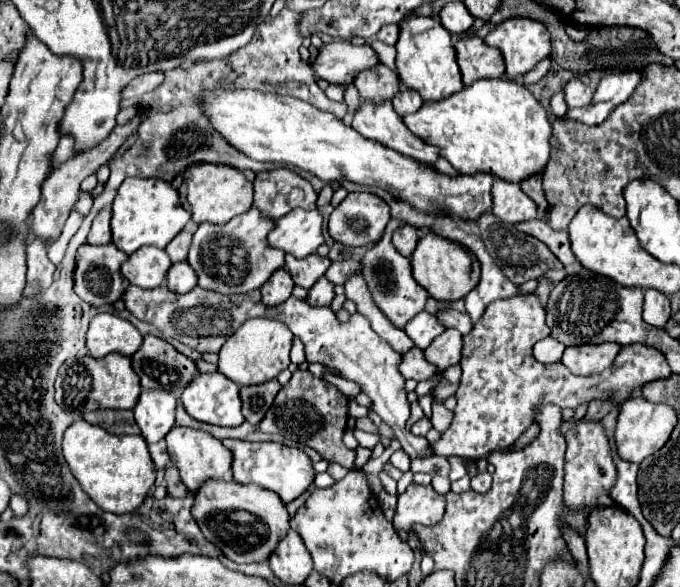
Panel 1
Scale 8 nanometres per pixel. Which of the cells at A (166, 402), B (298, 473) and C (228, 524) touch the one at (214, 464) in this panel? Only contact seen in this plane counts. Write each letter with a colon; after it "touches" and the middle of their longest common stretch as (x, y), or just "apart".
A: touches (168, 432)
B: touches (232, 458)
C: touches (214, 479)

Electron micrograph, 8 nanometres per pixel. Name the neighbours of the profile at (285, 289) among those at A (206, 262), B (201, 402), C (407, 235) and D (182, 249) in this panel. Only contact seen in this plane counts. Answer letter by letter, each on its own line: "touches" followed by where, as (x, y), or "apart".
A: touches (270, 276)
B: apart
C: apart
D: apart

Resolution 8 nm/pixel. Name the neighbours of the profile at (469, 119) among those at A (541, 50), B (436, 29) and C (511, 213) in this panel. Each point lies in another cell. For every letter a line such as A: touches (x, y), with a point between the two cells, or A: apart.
A: touches (510, 79)
B: touches (446, 97)
C: touches (507, 180)

